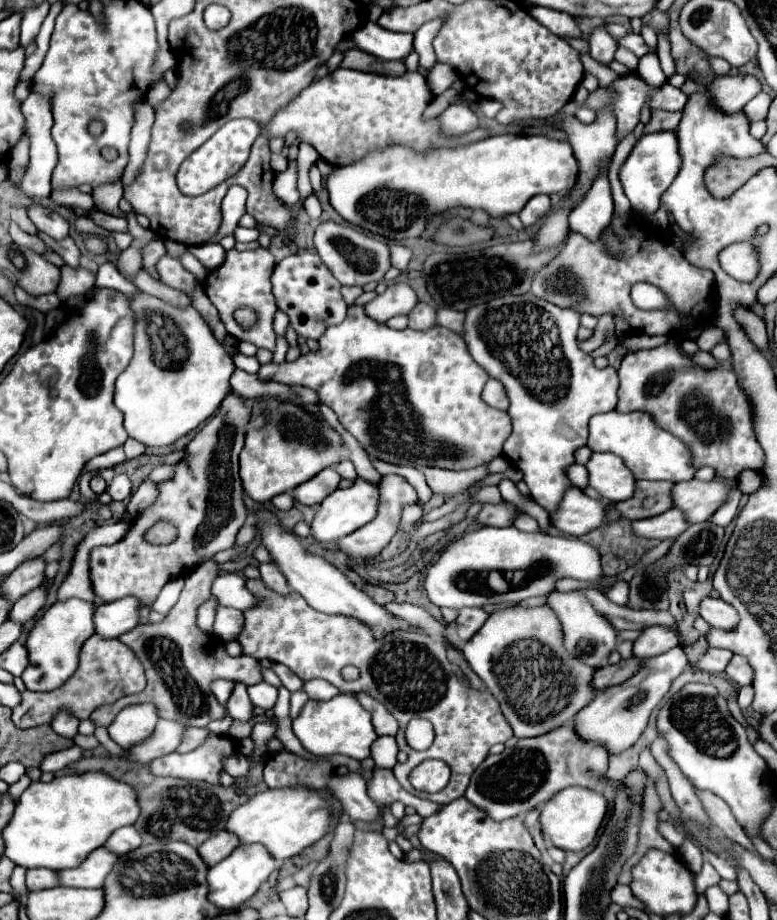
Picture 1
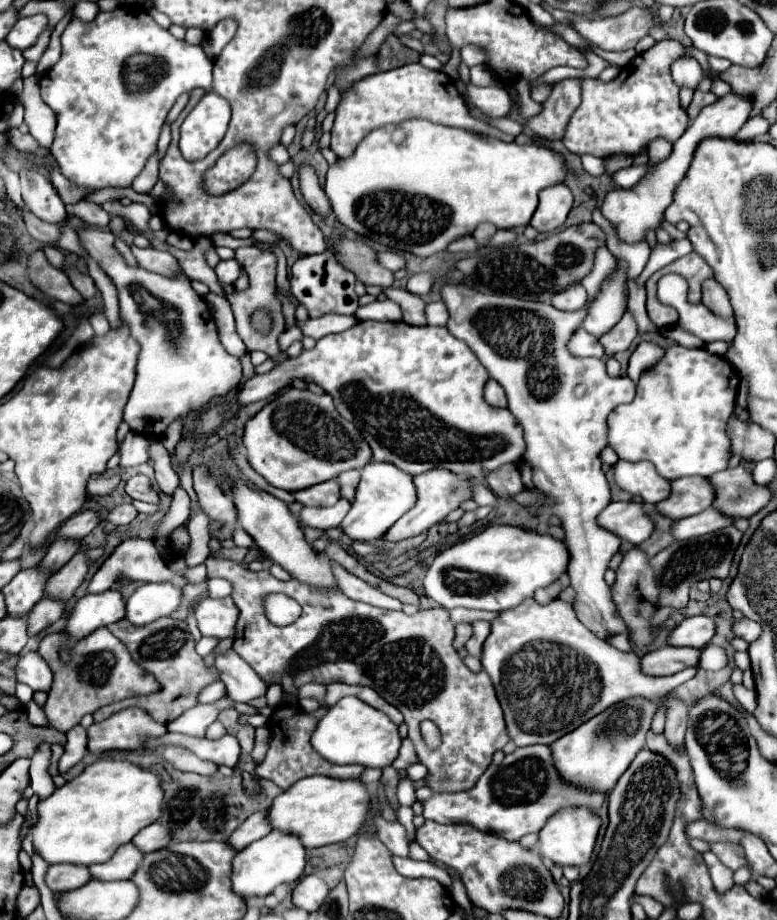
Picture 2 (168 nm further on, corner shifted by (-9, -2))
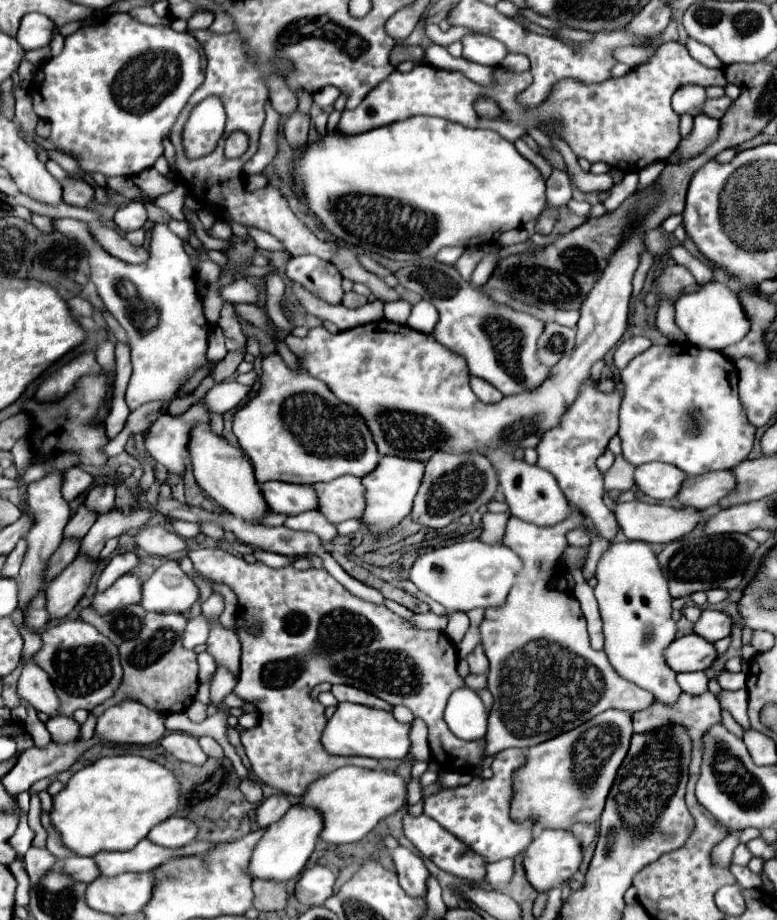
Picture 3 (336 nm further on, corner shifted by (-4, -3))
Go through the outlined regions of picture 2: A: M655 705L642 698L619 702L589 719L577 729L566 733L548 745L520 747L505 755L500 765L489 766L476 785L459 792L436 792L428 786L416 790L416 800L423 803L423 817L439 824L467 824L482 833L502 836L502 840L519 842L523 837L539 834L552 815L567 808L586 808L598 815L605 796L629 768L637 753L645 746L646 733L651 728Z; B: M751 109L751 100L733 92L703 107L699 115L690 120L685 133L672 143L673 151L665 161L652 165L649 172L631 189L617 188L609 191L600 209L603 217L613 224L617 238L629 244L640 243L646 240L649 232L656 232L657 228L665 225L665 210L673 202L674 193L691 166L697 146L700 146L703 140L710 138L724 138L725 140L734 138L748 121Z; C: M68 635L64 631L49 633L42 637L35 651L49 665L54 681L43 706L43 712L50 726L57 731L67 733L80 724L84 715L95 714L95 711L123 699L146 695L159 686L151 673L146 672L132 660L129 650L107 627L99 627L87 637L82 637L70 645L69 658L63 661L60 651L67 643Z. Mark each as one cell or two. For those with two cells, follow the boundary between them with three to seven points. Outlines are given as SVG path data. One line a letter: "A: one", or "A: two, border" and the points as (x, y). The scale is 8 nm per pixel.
A: two, border (550, 746), (552, 765), (564, 783), (578, 790), (598, 791), (605, 795)
B: one
C: one

